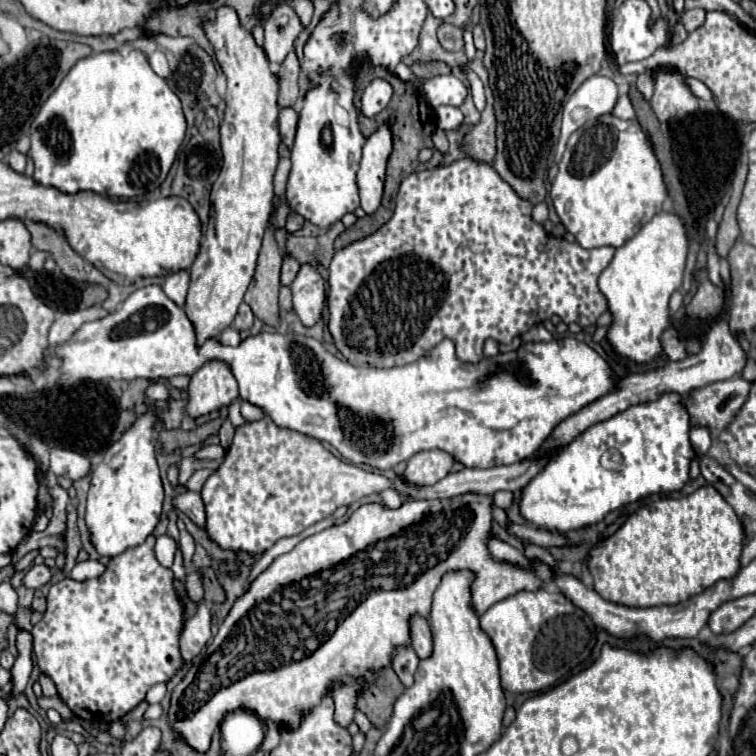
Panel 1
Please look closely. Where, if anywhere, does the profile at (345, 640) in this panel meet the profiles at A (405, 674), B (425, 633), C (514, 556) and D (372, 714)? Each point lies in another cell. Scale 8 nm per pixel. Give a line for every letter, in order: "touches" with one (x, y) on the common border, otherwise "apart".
A: touches (394, 651)
B: touches (409, 625)
C: touches (504, 560)
D: touches (369, 684)

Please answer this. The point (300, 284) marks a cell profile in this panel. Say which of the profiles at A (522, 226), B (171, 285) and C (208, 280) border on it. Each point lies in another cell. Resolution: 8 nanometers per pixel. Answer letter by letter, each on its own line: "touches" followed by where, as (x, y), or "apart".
A: touches (325, 292)
B: apart
C: apart

